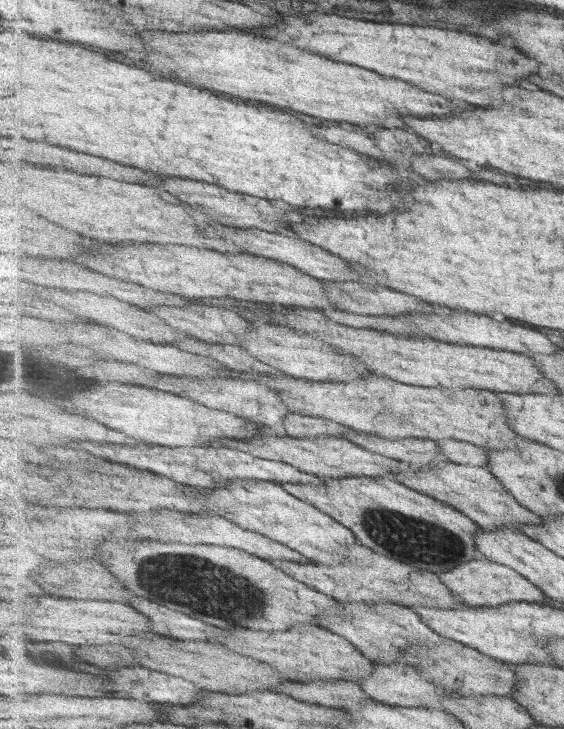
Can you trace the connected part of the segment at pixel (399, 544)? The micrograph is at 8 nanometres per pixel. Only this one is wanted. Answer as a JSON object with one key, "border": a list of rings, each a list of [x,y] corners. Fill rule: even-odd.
{"border":[[[323,477],[321,483],[283,482],[280,485],[350,528],[359,544],[419,569],[439,573],[483,558],[474,539],[476,532],[483,528],[469,515],[393,477]]]}

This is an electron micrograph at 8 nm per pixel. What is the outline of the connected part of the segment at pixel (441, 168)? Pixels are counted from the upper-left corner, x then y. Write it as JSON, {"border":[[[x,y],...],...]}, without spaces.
{"border":[[[423,152],[415,153],[409,161],[412,171],[418,173],[426,181],[441,180],[441,178],[447,178],[447,180],[475,178],[475,180],[481,180],[481,176],[477,172],[469,170],[465,164],[457,162],[456,159],[452,160],[448,157],[429,155],[429,152]]]}

